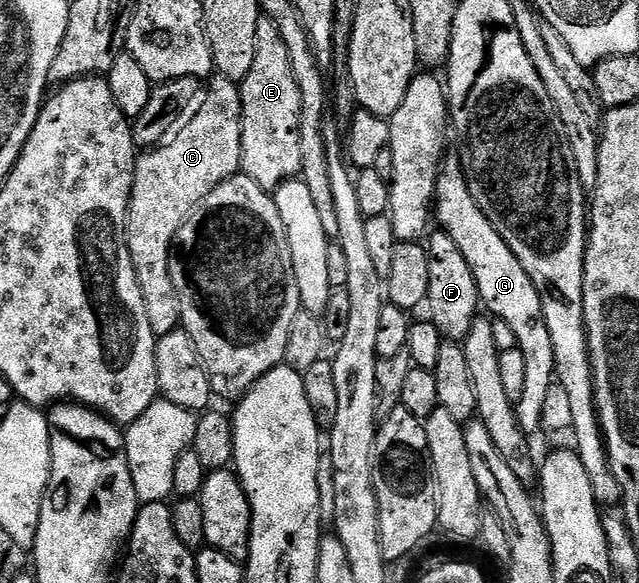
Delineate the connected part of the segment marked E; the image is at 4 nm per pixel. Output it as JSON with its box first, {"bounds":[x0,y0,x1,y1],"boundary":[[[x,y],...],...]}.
{"bounds":[239,16,303,192],"boundary":[[[261,16],[257,20],[257,28],[255,32],[255,47],[253,48],[253,66],[249,68],[249,72],[243,77],[239,86],[239,100],[241,102],[241,158],[239,165],[242,173],[248,174],[253,180],[257,180],[257,184],[261,184],[263,189],[271,192],[280,183],[286,182],[288,178],[294,178],[303,169],[301,164],[301,144],[299,143],[299,113],[301,112],[301,92],[297,88],[297,80],[293,80],[293,72],[291,71],[291,61],[287,55],[285,48],[285,40],[281,40],[279,30],[271,22],[270,18]]]}

